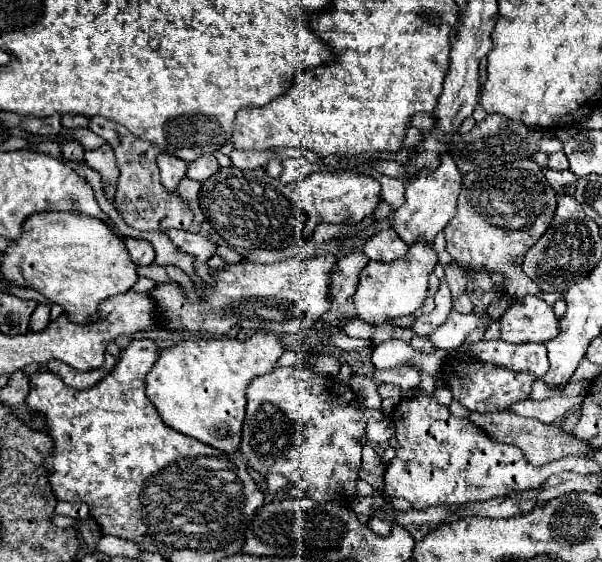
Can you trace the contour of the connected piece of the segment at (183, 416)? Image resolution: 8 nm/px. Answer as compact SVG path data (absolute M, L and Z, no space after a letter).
M263 330L247 340L189 338L161 352L145 378L145 390L167 426L223 452L235 452L245 418L245 390L253 378L277 366L285 348L277 334Z

